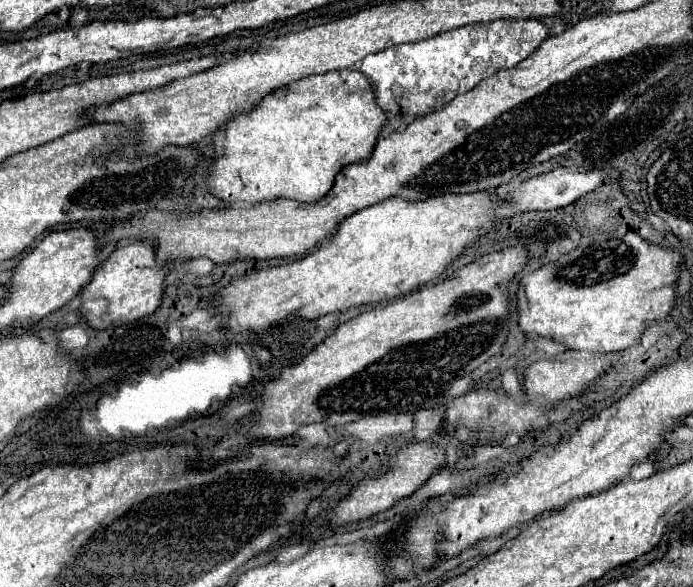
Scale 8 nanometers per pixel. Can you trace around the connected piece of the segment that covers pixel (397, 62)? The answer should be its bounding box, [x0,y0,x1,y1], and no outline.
[360,19,548,117]

